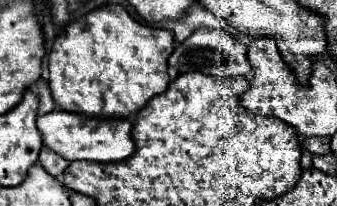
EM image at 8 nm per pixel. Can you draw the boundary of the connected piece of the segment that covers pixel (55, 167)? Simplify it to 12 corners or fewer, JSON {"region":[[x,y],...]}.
{"region":[[43,146],[39,164],[61,178],[69,162]]}

